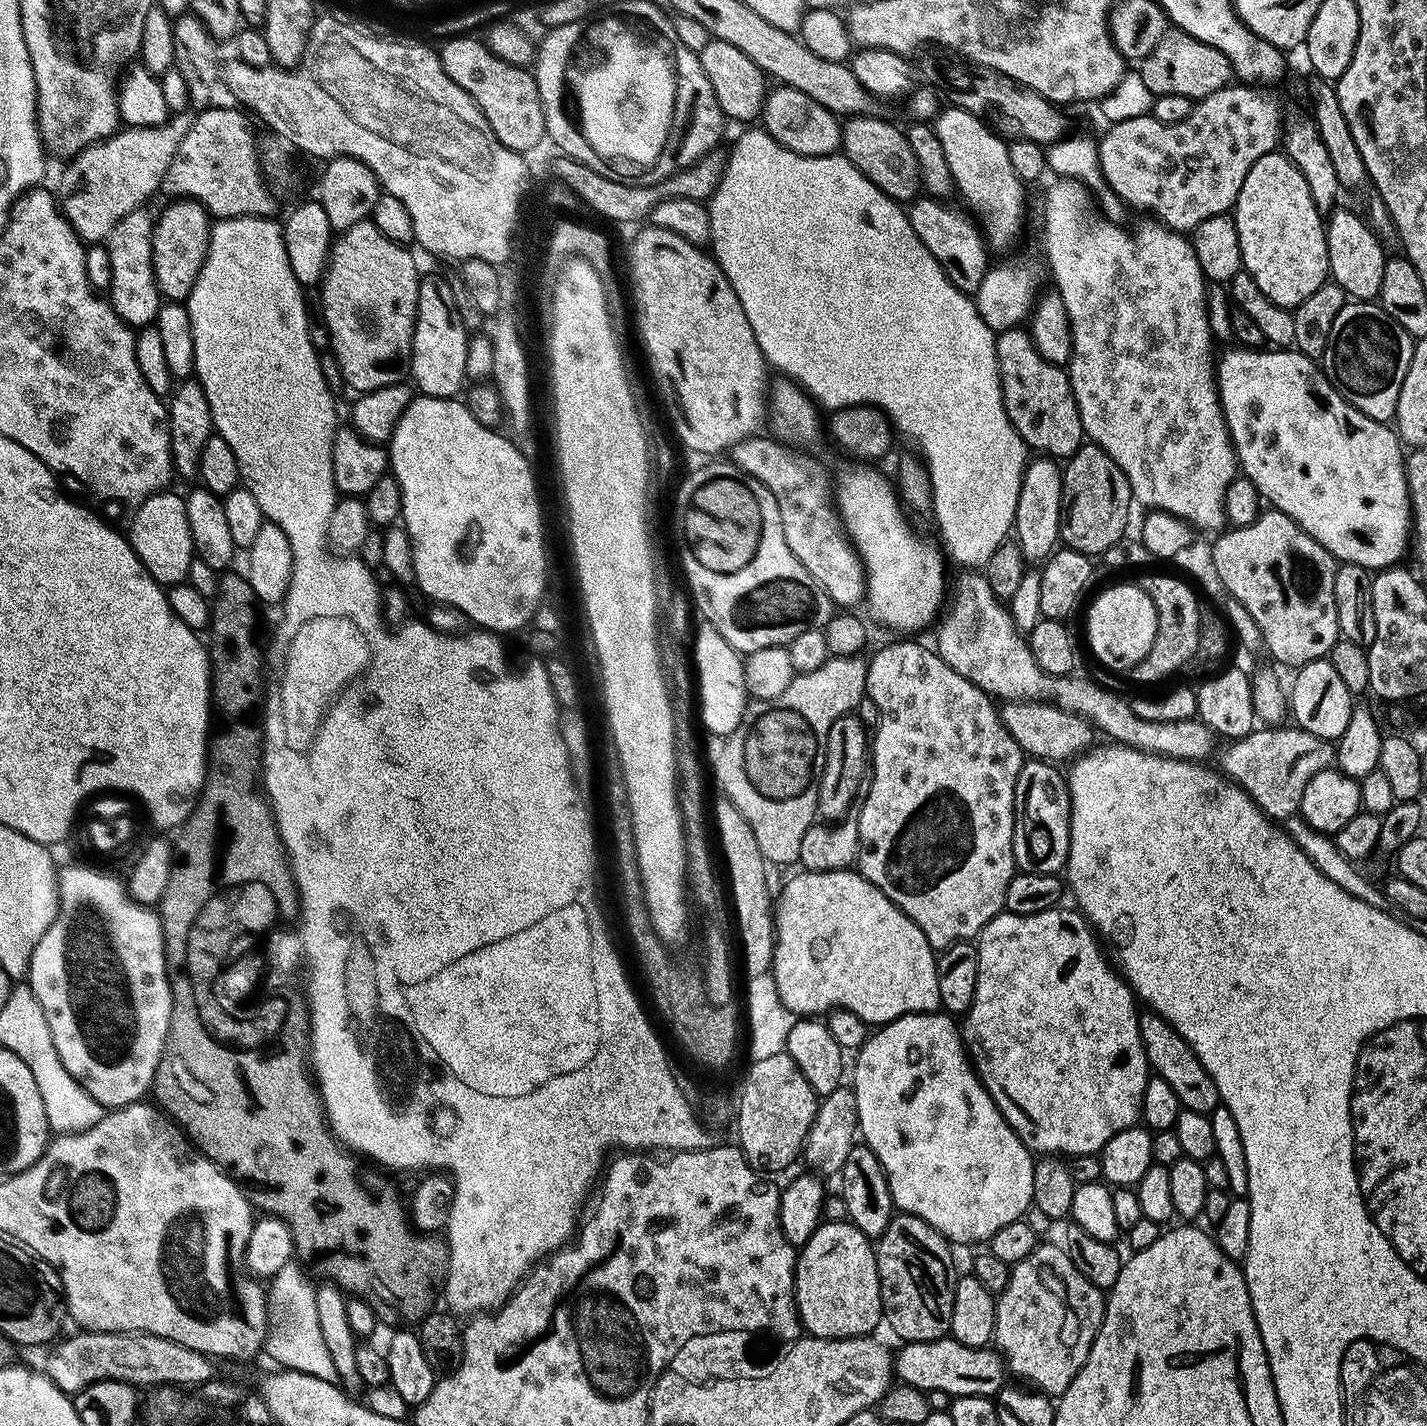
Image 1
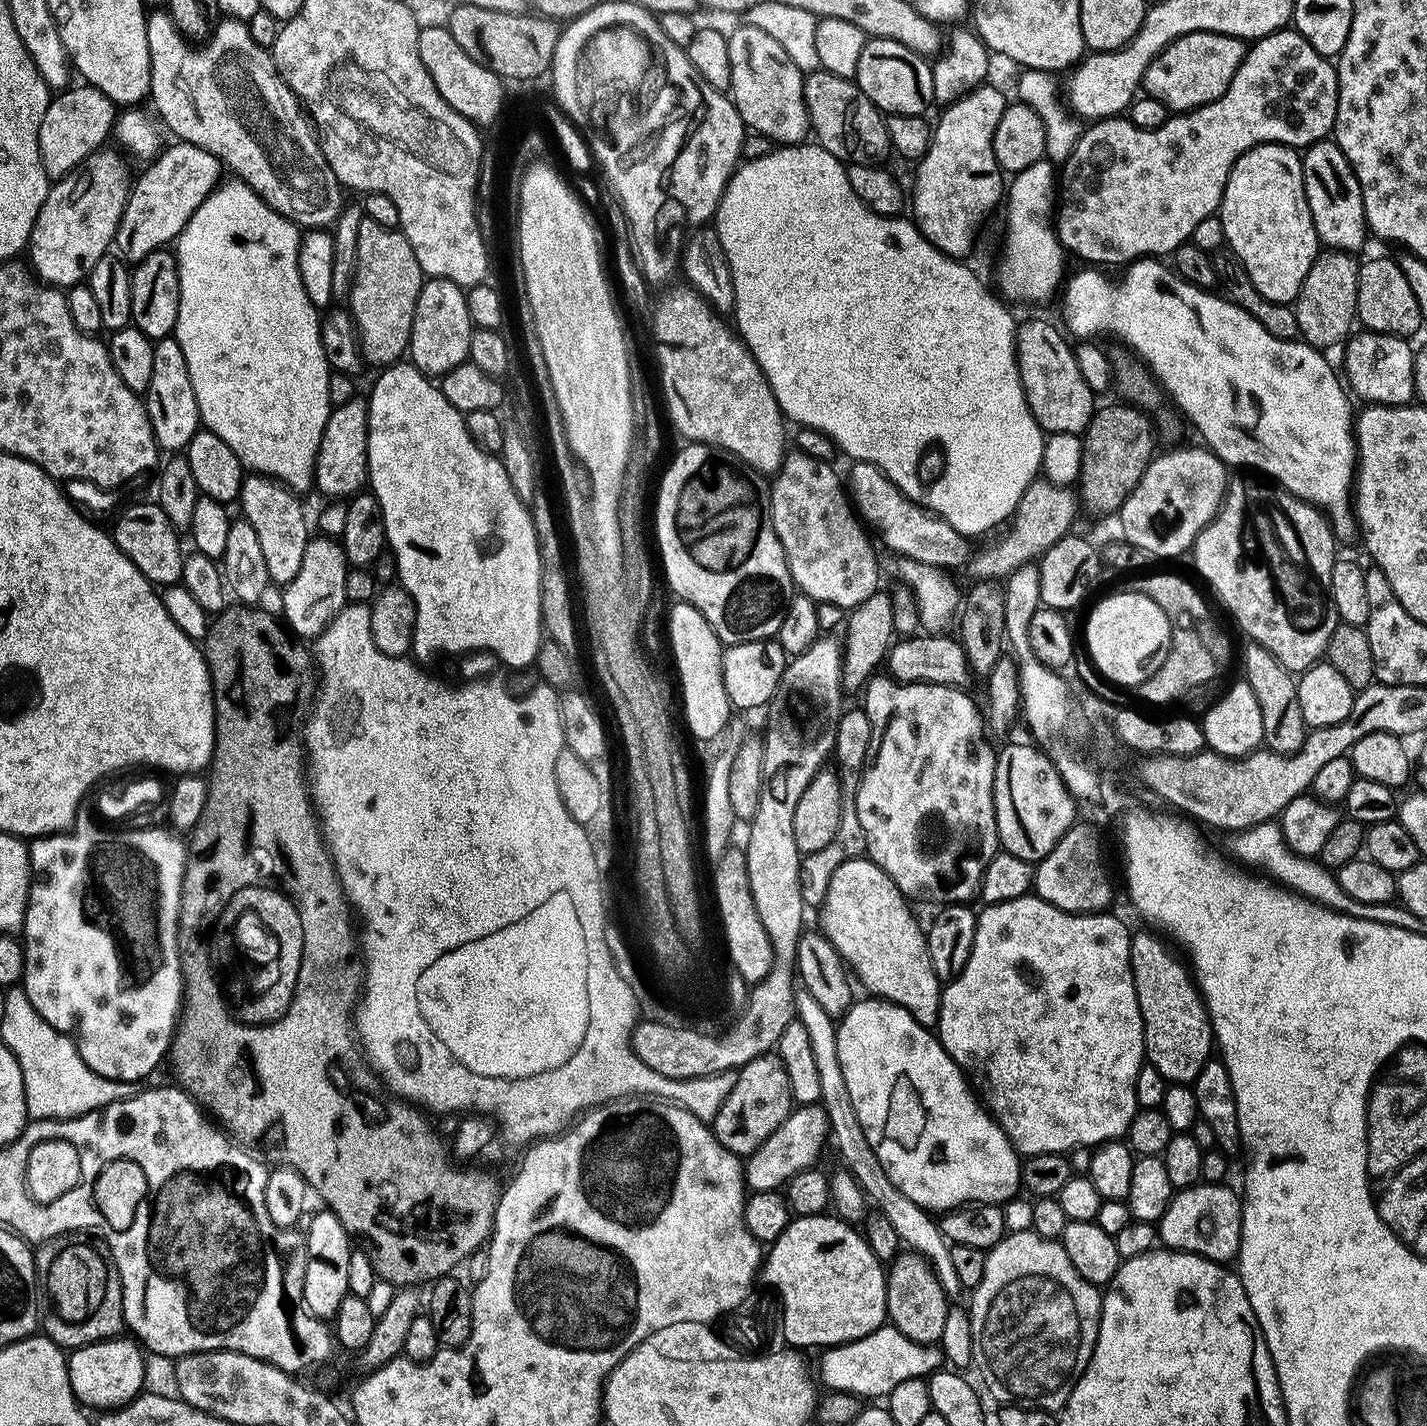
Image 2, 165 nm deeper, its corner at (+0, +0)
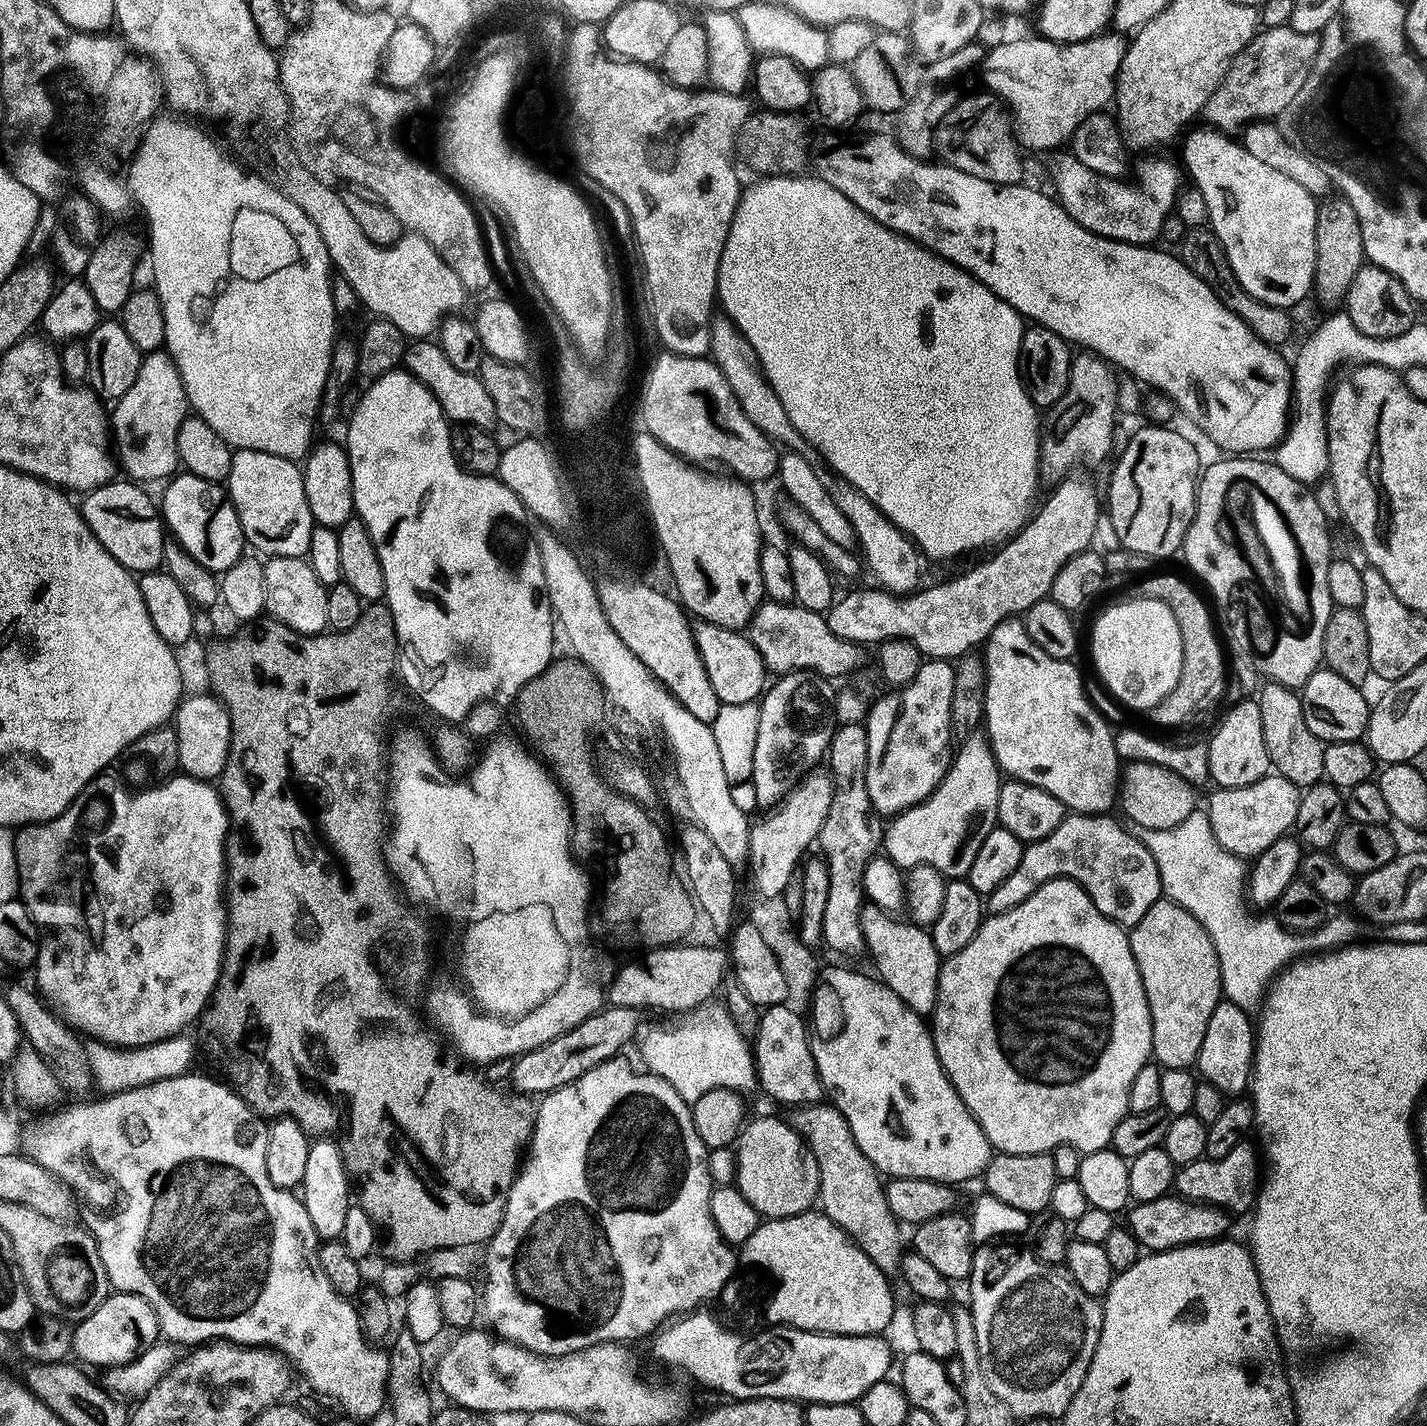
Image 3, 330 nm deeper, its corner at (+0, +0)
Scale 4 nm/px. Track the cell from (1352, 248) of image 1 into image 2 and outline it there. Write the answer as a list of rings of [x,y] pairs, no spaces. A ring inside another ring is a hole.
[[[1329,139],[1312,144],[1303,153],[1301,160],[1307,205],[1310,206],[1311,220],[1319,243],[1333,251],[1359,253],[1358,250],[1368,239],[1368,231],[1361,184],[1349,160],[1335,141]]]

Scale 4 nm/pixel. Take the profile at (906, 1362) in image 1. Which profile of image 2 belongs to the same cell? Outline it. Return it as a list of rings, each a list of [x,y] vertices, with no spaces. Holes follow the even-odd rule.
[[[885,1326],[858,1338],[849,1344],[838,1344],[821,1351],[820,1376],[825,1389],[849,1392],[861,1398],[887,1397],[900,1382],[907,1379],[927,1378],[945,1363],[944,1353],[936,1344],[919,1344],[897,1328]]]

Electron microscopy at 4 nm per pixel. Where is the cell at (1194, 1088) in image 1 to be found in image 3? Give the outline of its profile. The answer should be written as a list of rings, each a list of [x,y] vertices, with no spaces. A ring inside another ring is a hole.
[[[1167,898],[1154,901],[1142,920],[1130,928],[1128,941],[1134,954],[1134,962],[1138,962],[1138,974],[1146,990],[1146,1002],[1150,1006],[1152,1060],[1161,1069],[1191,1069],[1198,1058],[1198,1050],[1202,1050],[1202,1038],[1206,1034],[1210,1014],[1214,1014],[1214,1010],[1222,1002],[1220,967],[1214,942],[1210,942],[1210,934],[1206,934],[1198,918],[1194,918],[1182,906]]]

